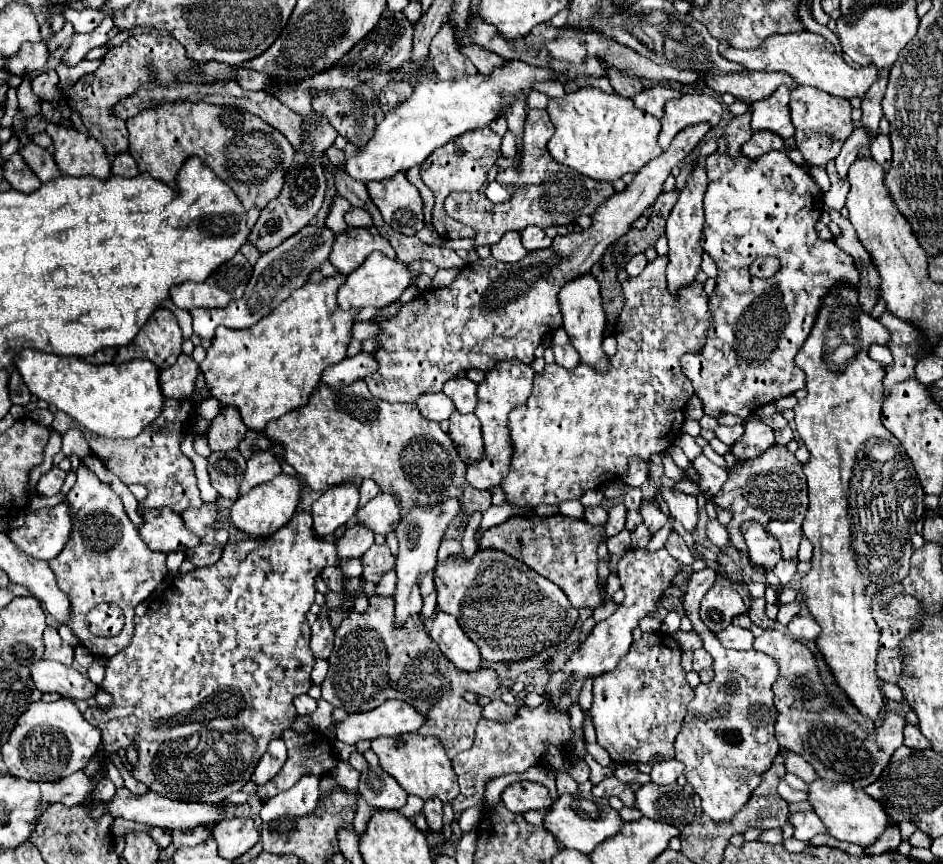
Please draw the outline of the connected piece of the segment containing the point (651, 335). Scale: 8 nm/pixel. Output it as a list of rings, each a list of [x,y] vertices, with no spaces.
[[[657,257],[653,263],[647,263],[647,267],[643,269],[641,275],[637,277],[629,277],[629,281],[623,283],[623,293],[625,293],[625,307],[623,311],[619,313],[619,323],[617,323],[617,341],[619,341],[619,347],[617,347],[617,353],[611,357],[611,371],[607,375],[599,375],[593,371],[593,367],[589,365],[579,365],[575,367],[573,371],[567,371],[555,363],[551,365],[545,365],[545,369],[541,373],[535,373],[535,381],[533,381],[533,393],[531,397],[527,399],[527,405],[525,407],[517,407],[511,411],[509,415],[509,429],[511,429],[511,443],[513,443],[513,457],[511,457],[511,467],[509,467],[509,475],[499,483],[499,487],[505,491],[505,501],[509,505],[515,505],[515,507],[529,507],[529,509],[535,509],[537,505],[541,503],[547,503],[547,505],[559,505],[563,501],[569,501],[569,499],[579,499],[585,491],[589,489],[597,489],[601,483],[609,481],[609,479],[615,479],[615,477],[623,477],[627,473],[627,467],[629,467],[629,459],[631,457],[639,457],[639,459],[645,459],[649,461],[651,455],[655,453],[663,453],[667,451],[675,441],[677,437],[681,435],[681,427],[683,427],[683,421],[685,421],[685,405],[689,401],[689,397],[693,395],[693,387],[689,383],[689,379],[685,375],[681,375],[681,365],[679,365],[679,359],[681,355],[685,353],[697,353],[705,347],[707,343],[707,329],[713,325],[713,313],[709,311],[709,295],[705,293],[703,289],[703,283],[693,283],[689,285],[687,289],[681,291],[679,297],[673,297],[669,295],[667,291],[667,279],[665,279],[665,267],[667,267],[667,257]]]

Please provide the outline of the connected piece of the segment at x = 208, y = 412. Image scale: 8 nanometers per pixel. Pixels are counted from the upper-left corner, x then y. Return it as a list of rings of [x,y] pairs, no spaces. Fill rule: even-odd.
[[[209,397],[209,399],[205,399],[205,401],[201,403],[201,407],[199,407],[199,415],[201,415],[203,419],[207,419],[207,421],[212,421],[219,412],[220,405],[214,397]]]

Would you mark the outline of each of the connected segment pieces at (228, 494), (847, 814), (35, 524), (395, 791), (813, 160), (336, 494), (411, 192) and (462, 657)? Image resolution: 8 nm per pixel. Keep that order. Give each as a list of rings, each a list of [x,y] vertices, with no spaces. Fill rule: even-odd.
[[[215,451],[209,455],[209,477],[217,493],[229,501],[239,499],[239,485],[247,461],[239,451]]]
[[[817,779],[811,783],[809,801],[813,803],[813,809],[821,821],[827,825],[829,835],[841,841],[857,843],[861,847],[871,847],[885,833],[885,829],[893,825],[893,819],[889,819],[885,807],[869,797],[863,789],[855,789],[851,783],[831,783],[827,779]]]
[[[59,503],[51,509],[39,509],[27,513],[25,525],[9,529],[7,535],[33,559],[51,561],[65,547],[71,533],[71,519],[67,503]]]
[[[381,767],[365,769],[359,779],[359,795],[373,811],[397,811],[405,805],[407,793]]]
[[[795,87],[791,91],[789,109],[795,125],[795,147],[801,151],[809,165],[825,167],[839,155],[843,143],[853,131],[849,101],[829,93],[821,93],[815,87]]]
[[[345,483],[331,487],[311,507],[315,533],[319,537],[335,533],[355,515],[357,505],[359,505],[359,489],[355,485]]]
[[[397,173],[385,181],[367,183],[367,191],[369,191],[373,203],[379,207],[379,211],[389,227],[393,227],[395,231],[399,231],[403,235],[415,235],[417,231],[423,229],[423,225],[425,225],[423,223],[423,201],[419,197],[419,191],[407,181],[407,177],[403,173]]]
[[[439,613],[431,623],[429,635],[439,645],[441,653],[459,671],[479,671],[483,667],[479,647],[463,633],[457,619],[453,619],[453,615]]]

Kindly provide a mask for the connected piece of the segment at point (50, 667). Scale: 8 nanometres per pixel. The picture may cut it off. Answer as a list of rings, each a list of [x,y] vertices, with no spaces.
[[[39,661],[31,667],[31,677],[41,693],[59,693],[67,699],[91,699],[97,695],[97,685],[75,667],[57,661]]]

